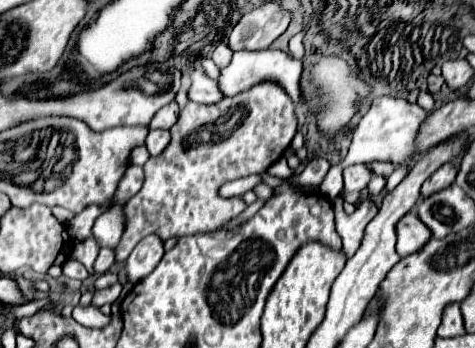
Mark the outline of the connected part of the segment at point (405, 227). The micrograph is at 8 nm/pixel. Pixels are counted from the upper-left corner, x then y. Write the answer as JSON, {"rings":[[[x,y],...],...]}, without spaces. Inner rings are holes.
{"rings":[[[407,212],[407,216],[403,216],[403,220],[399,220],[397,224],[395,250],[401,256],[407,256],[411,252],[417,252],[419,246],[423,246],[423,242],[427,242],[429,238],[431,238],[431,230],[415,216],[415,212]]]}

